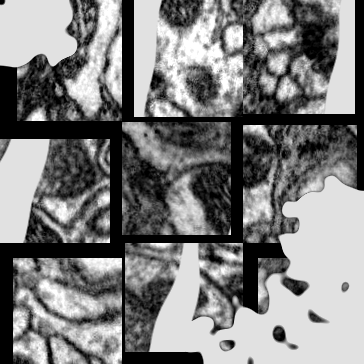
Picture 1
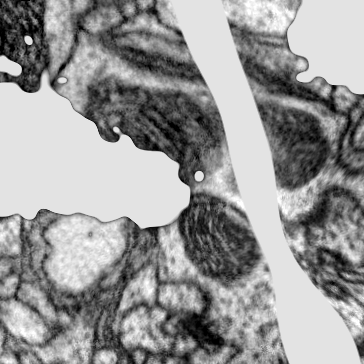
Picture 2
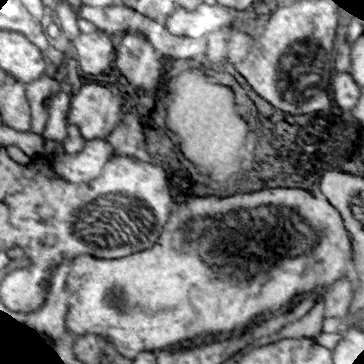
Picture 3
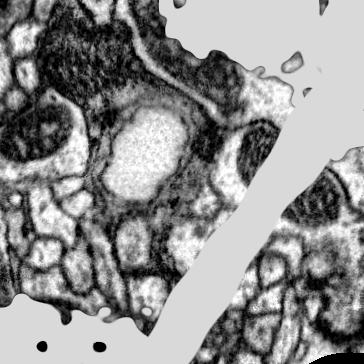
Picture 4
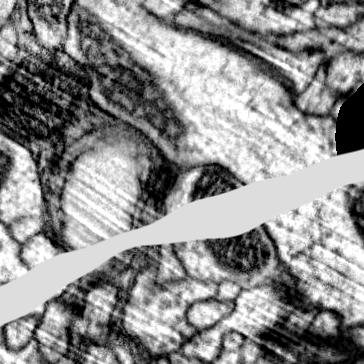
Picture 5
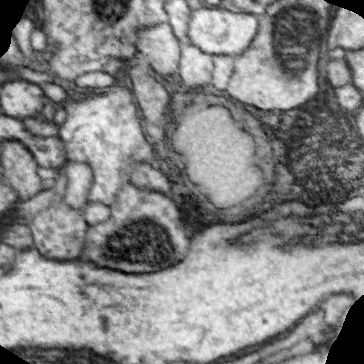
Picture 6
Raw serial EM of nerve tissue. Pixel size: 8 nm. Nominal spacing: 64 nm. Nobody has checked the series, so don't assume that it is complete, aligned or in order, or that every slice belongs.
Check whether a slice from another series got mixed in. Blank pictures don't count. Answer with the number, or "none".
none

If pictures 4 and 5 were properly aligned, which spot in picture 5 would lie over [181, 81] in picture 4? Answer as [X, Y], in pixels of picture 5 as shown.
[129, 121]

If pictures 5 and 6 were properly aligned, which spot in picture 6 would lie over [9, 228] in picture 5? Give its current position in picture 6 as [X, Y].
[231, 51]

